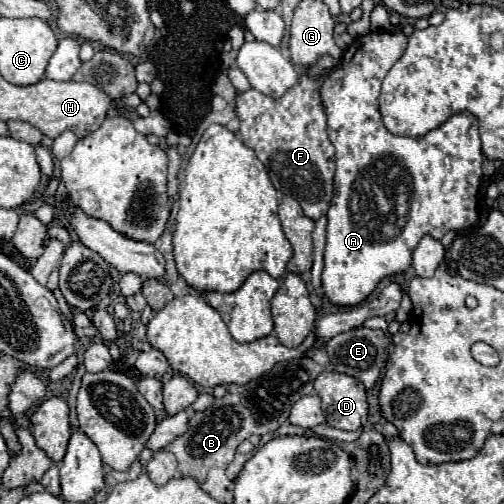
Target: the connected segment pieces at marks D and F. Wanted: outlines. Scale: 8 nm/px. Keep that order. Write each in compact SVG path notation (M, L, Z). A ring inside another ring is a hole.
M321 373L315 379L325 419L331 427L357 431L367 421L367 393L361 381L343 373Z
M323 71L317 79L303 73L299 83L281 99L271 99L255 89L237 95L237 117L241 119L243 143L253 149L265 165L275 189L291 197L297 193L303 213L313 221L327 213L333 199L335 147L327 137L325 111L319 97L319 87L325 77L327 71Z

